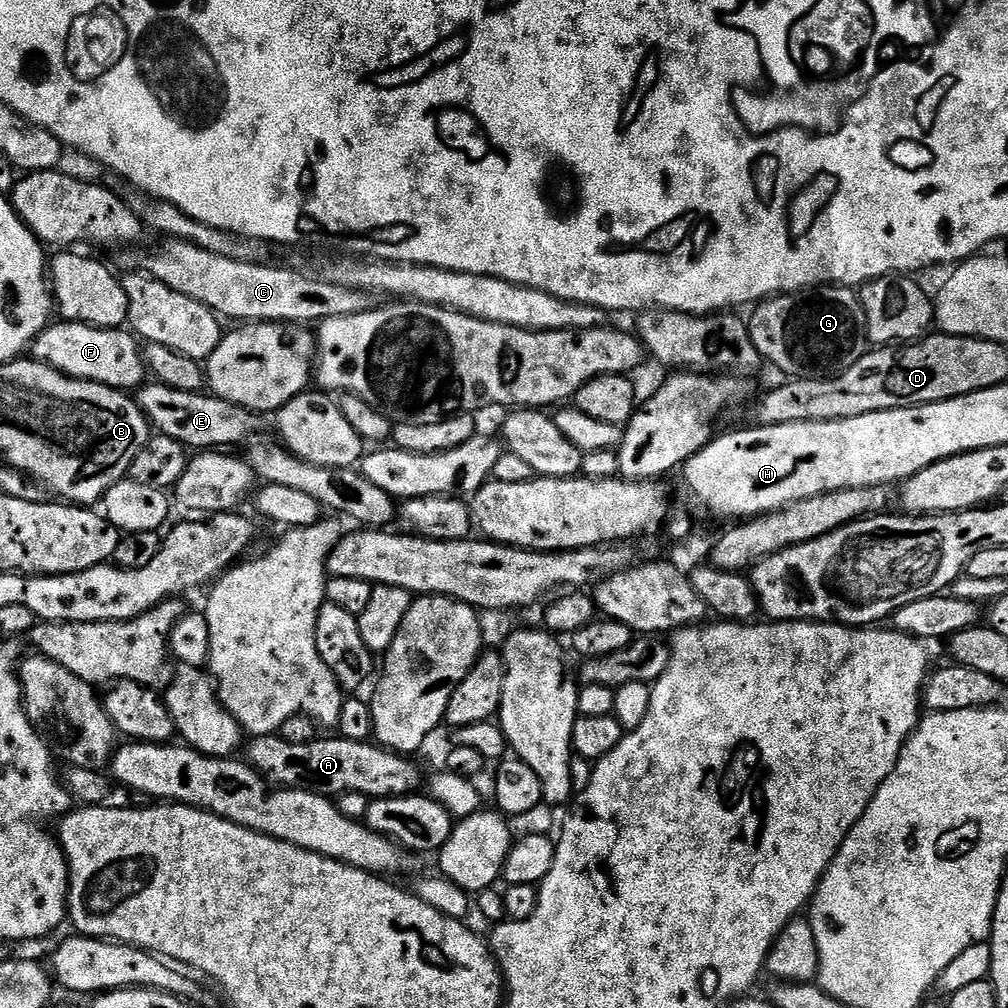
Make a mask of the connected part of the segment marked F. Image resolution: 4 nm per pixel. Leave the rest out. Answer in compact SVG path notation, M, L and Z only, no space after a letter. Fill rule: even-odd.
M52 322L32 341L30 356L40 364L48 364L74 380L89 380L111 388L136 390L146 380L141 341L124 328L95 328L89 324Z

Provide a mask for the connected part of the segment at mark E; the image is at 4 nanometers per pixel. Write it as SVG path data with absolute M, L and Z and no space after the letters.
M148 382L135 393L134 399L140 413L159 435L174 438L189 450L228 450L231 444L247 445L263 433L263 415L204 392L174 390L159 382Z

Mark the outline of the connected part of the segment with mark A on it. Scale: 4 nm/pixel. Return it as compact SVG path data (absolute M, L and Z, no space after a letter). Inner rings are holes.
M278 734L252 736L246 744L246 752L248 748L246 762L273 788L297 788L303 792L313 792L329 798L339 798L345 792L362 794L369 798L383 798L385 796L410 796L421 791L420 768L412 761L415 759L382 748L375 742L367 744L350 742L339 734L332 735L329 740L317 738L310 742L286 742L286 738L282 738Z

